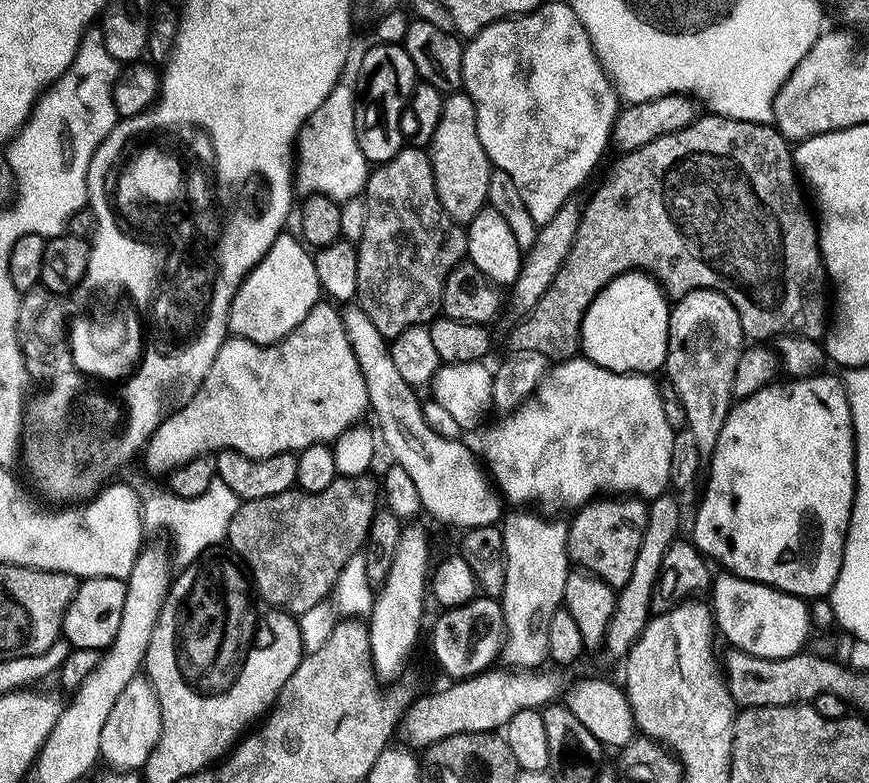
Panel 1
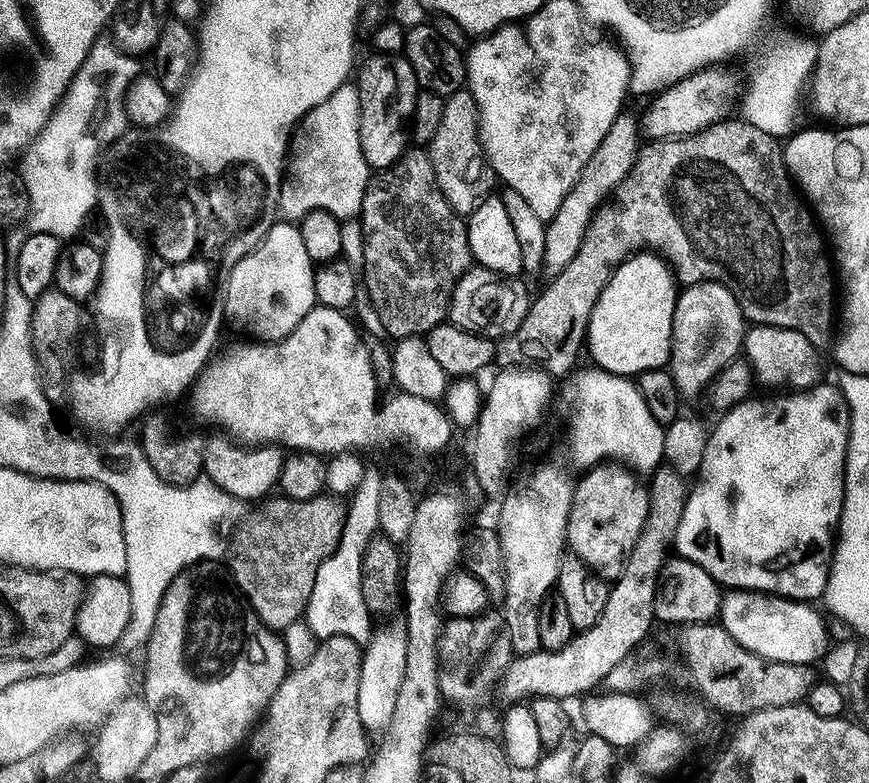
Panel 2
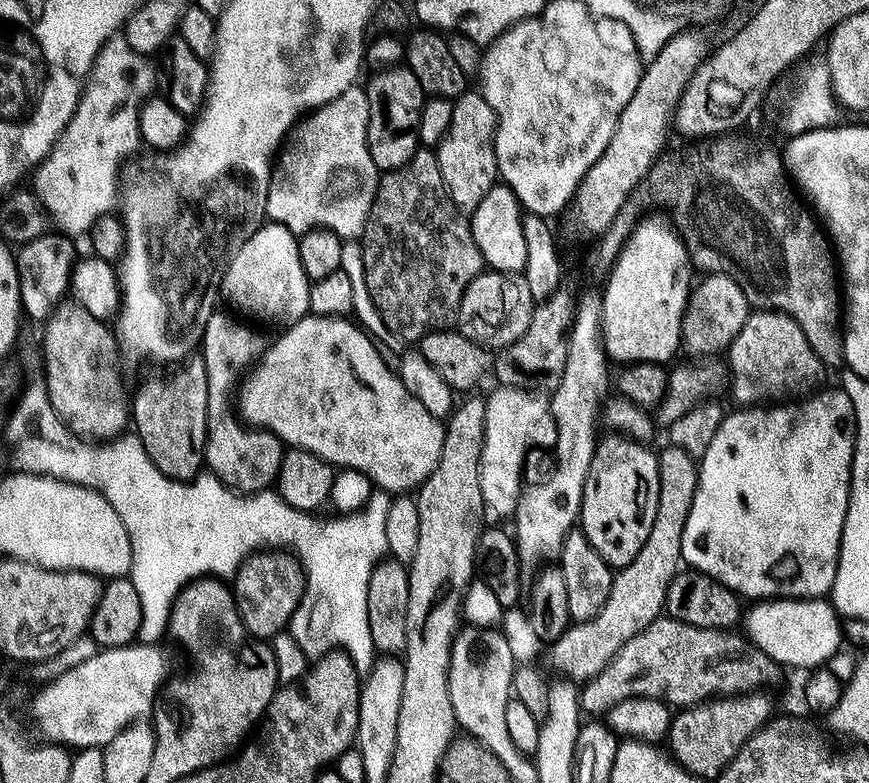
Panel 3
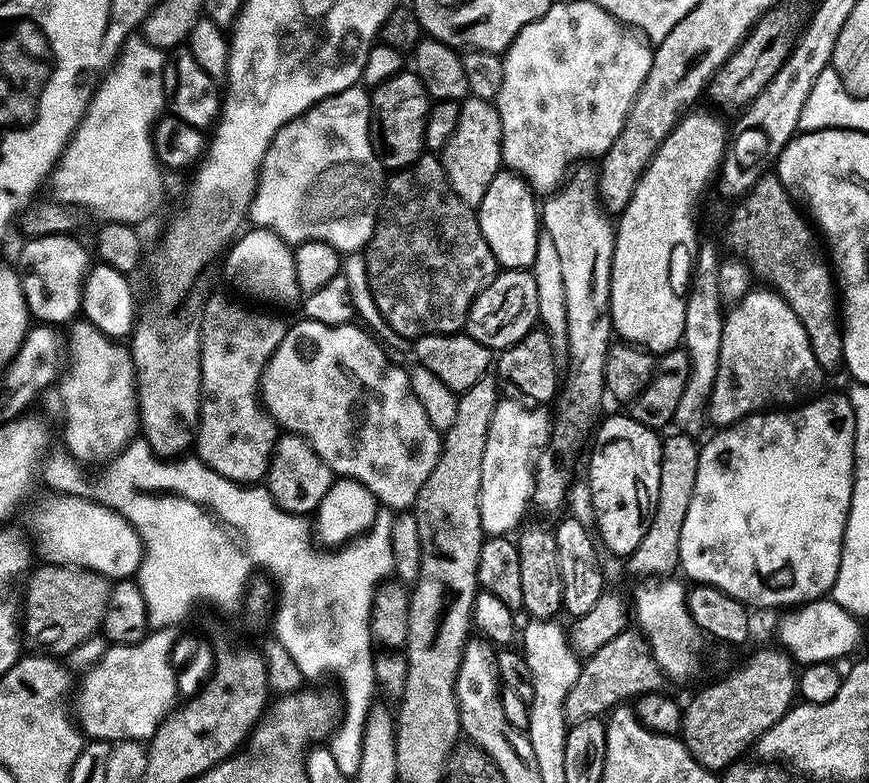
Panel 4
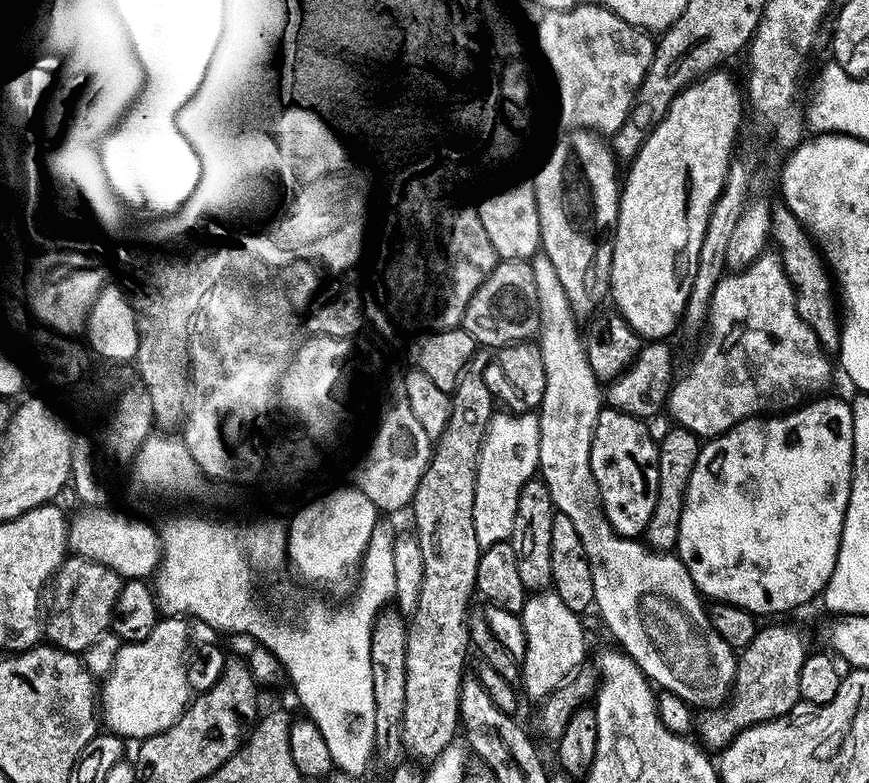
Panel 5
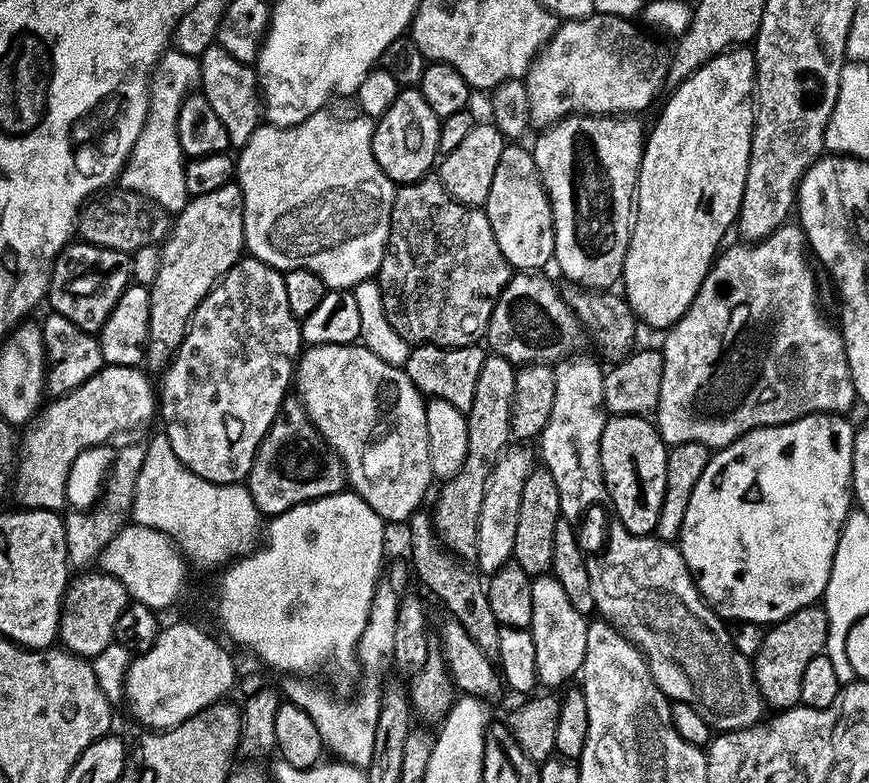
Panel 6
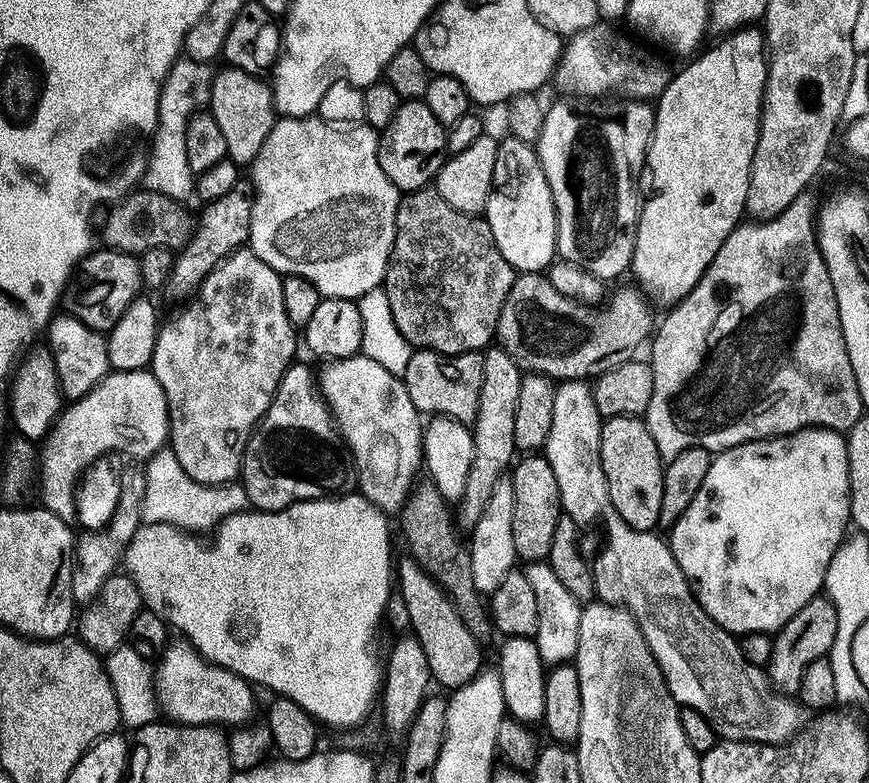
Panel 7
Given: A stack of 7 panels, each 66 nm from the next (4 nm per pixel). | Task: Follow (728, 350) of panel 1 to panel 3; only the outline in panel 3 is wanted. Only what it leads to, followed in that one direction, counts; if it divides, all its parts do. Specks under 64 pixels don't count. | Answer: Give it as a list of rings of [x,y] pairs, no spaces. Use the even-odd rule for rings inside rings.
[[[711,274],[705,275],[703,277],[704,281],[701,282],[700,285],[693,287],[690,292],[690,299],[688,302],[688,307],[684,309],[684,321],[682,322],[682,328],[680,330],[680,343],[682,345],[683,351],[686,353],[689,352],[692,356],[708,356],[704,358],[712,358],[715,352],[723,353],[728,349],[732,344],[732,339],[738,334],[738,330],[742,328],[744,323],[746,322],[746,318],[750,314],[750,305],[748,299],[746,298],[746,294],[742,294],[742,286],[738,286],[738,282],[734,282],[734,278],[730,278],[729,276],[713,276]]]

